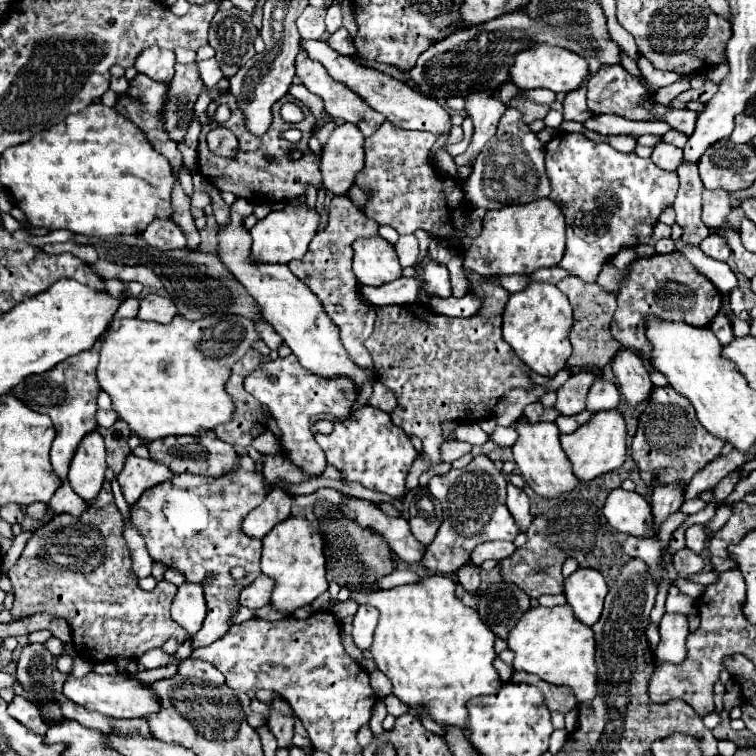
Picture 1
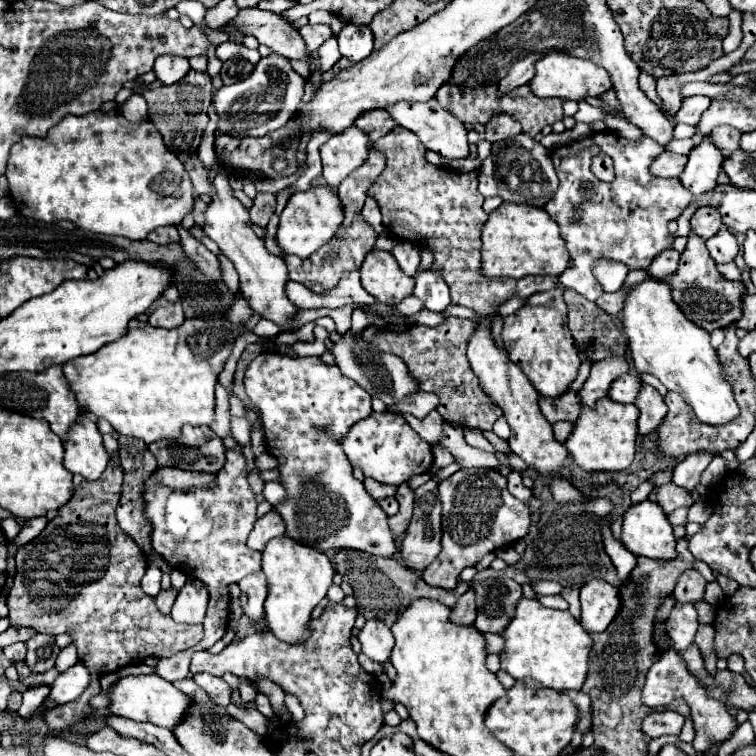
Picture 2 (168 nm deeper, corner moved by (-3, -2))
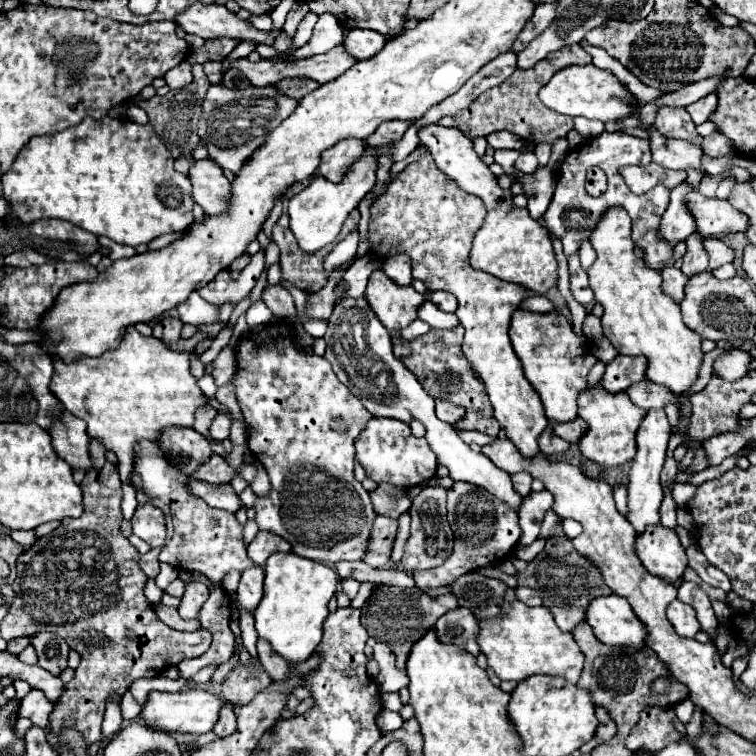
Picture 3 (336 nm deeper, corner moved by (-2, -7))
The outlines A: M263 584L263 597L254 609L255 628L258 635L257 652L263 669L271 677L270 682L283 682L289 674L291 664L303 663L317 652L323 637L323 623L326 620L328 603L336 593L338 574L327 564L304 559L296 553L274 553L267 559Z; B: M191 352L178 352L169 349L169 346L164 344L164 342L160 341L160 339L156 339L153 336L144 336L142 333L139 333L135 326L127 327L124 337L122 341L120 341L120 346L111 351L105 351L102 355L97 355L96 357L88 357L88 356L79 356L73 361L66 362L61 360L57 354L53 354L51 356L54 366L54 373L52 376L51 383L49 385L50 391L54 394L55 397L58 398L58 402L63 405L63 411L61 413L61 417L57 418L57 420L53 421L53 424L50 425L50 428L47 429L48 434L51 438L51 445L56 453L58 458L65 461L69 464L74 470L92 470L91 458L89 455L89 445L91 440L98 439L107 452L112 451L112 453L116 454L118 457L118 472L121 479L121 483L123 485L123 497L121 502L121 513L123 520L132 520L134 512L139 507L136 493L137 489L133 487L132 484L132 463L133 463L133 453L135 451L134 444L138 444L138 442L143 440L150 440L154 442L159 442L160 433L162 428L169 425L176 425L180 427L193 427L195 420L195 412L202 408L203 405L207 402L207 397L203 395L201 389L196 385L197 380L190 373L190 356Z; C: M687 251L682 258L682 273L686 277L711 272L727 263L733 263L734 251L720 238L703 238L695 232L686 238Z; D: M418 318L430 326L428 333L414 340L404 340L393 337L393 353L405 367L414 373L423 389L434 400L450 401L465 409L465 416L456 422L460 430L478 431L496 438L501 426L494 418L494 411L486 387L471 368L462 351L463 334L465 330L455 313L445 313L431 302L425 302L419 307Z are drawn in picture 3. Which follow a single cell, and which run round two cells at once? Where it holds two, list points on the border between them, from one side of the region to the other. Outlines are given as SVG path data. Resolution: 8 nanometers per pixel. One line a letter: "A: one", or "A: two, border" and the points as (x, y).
A: two, border (258, 638), (266, 640), (271, 648), (290, 664)
B: two, border (63, 410), (69, 410), (86, 423), (86, 431), (91, 439)
C: two, border (704, 238), (702, 244), (707, 255), (710, 270)
D: two, border (459, 324), (451, 328), (431, 328)

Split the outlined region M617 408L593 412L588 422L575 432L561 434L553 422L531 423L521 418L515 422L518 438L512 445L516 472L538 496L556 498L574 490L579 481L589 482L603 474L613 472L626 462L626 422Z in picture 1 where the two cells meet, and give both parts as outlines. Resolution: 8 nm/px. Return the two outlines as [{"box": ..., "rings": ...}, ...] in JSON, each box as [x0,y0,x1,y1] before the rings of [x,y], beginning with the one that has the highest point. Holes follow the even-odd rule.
[{"box":[561,408,626,482],"rings":[[[617,408],[593,412],[588,422],[579,426],[575,432],[561,434],[562,450],[568,456],[576,478],[579,481],[589,482],[603,474],[613,472],[626,462],[626,422],[622,412]]]},{"box":[512,418,579,498],"rings":[[[521,418],[513,425],[518,433],[518,438],[512,445],[513,461],[516,464],[516,472],[526,481],[527,486],[544,498],[556,498],[568,490],[574,490],[579,480],[574,474],[572,463],[562,450],[561,432],[556,427],[556,423],[531,423]]]}]

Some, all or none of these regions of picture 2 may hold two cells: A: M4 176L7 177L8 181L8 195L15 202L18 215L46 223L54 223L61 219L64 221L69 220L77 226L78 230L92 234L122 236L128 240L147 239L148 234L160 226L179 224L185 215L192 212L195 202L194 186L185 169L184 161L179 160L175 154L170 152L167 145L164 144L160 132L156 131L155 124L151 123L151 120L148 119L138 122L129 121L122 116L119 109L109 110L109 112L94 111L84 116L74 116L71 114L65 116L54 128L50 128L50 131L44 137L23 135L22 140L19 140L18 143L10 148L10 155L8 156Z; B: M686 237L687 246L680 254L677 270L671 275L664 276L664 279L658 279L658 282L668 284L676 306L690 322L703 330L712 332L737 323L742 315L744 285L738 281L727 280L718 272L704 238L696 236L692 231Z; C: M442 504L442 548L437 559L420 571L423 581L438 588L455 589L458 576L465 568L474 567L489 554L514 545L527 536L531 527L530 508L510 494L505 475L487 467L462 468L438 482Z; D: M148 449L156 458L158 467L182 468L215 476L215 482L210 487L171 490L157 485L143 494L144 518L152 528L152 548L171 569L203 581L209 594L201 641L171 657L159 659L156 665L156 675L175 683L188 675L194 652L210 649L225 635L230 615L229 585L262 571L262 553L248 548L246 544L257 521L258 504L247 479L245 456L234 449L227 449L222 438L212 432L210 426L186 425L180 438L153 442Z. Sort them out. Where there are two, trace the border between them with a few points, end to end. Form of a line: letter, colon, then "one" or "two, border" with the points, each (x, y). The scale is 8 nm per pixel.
A: one
B: one
C: one
D: two, border (228, 449), (225, 452), (222, 468), (213, 474)

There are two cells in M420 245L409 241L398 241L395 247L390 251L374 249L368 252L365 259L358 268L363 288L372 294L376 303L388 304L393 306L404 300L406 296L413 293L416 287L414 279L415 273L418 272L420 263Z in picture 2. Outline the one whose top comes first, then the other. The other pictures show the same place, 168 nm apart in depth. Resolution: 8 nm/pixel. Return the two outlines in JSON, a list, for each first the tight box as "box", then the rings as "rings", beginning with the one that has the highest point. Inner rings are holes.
[{"box":[391,241,420,277],"rings":[[[398,241],[395,247],[391,249],[391,255],[395,257],[396,263],[399,263],[399,268],[407,276],[415,277],[418,272],[420,263],[420,245],[409,241]]]},{"box":[358,250,416,306],"rings":[[[371,250],[358,272],[363,288],[374,296],[376,303],[393,306],[412,295],[416,287],[414,277],[403,273],[391,251]]]}]

